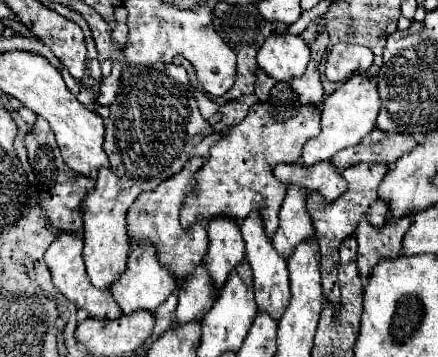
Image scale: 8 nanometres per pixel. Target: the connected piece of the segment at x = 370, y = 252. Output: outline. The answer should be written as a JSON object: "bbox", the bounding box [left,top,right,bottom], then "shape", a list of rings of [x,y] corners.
{"bbox":[354,216,412,282],"shape":[[[404,216],[398,220],[386,220],[384,226],[376,228],[366,218],[360,220],[354,236],[358,240],[358,270],[362,282],[368,280],[374,264],[382,258],[398,258],[402,250],[402,238],[412,224],[412,216]]]}

